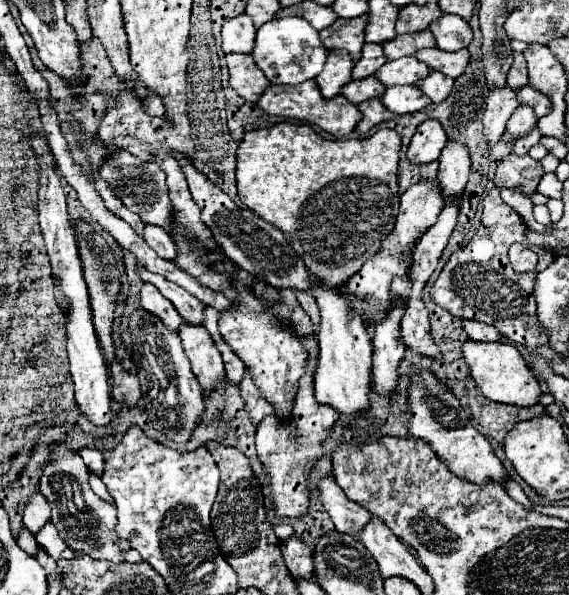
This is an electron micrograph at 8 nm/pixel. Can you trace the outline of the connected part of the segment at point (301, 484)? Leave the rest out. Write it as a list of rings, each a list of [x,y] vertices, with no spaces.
[[[292,308],[290,316],[290,326],[294,328],[296,338],[308,352],[308,362],[304,366],[304,376],[300,378],[300,386],[294,398],[292,414],[288,420],[276,418],[276,414],[268,414],[258,426],[256,426],[256,454],[266,466],[266,474],[270,476],[270,488],[272,488],[272,502],[274,510],[280,516],[300,516],[308,508],[308,480],[306,474],[314,466],[314,462],[322,456],[320,442],[330,434],[332,424],[338,420],[338,412],[328,406],[320,404],[314,396],[314,386],[312,386],[312,376],[316,370],[316,358],[318,358],[318,340],[314,332],[314,324],[310,322],[308,314],[300,308]]]

